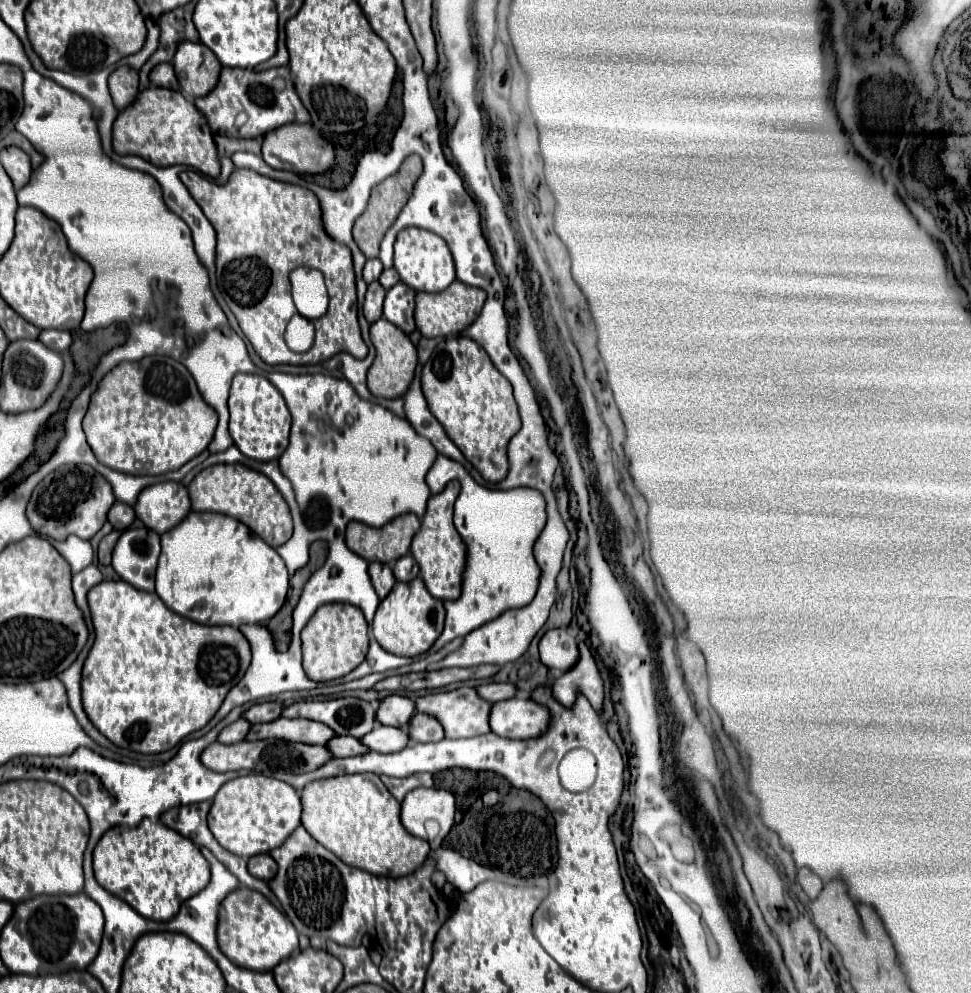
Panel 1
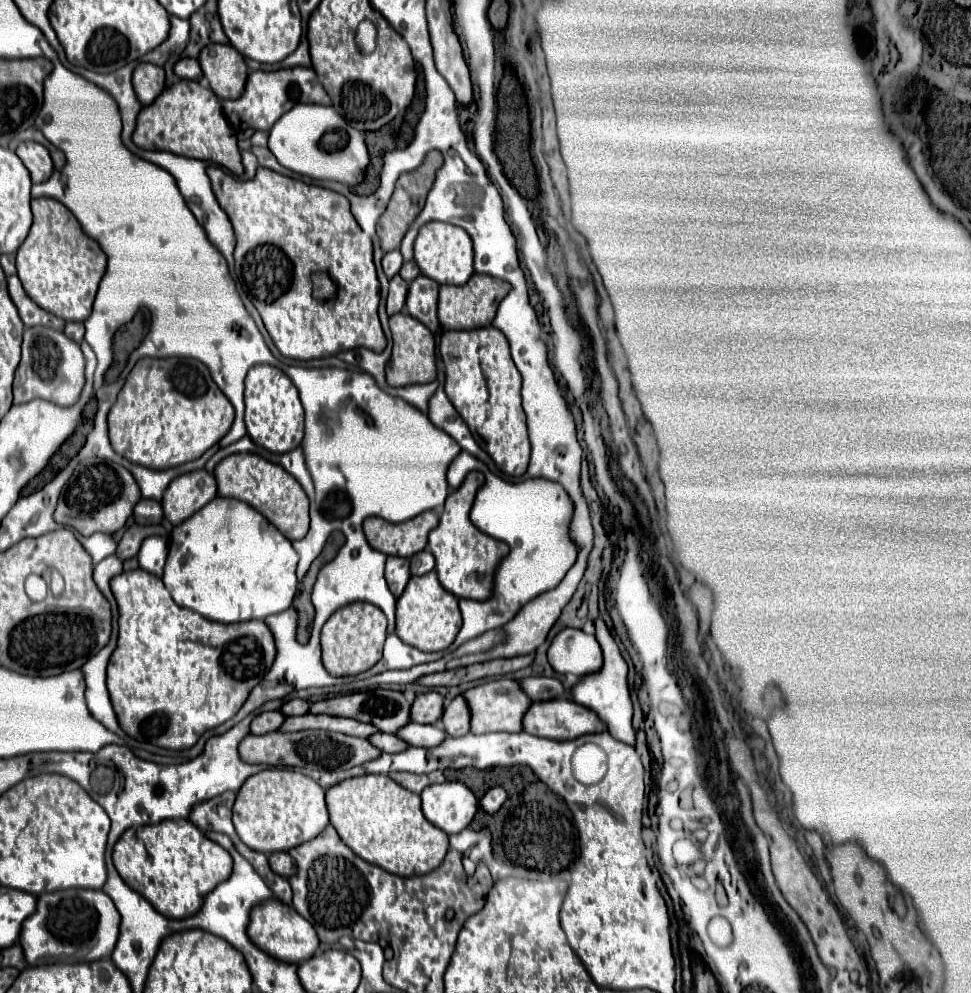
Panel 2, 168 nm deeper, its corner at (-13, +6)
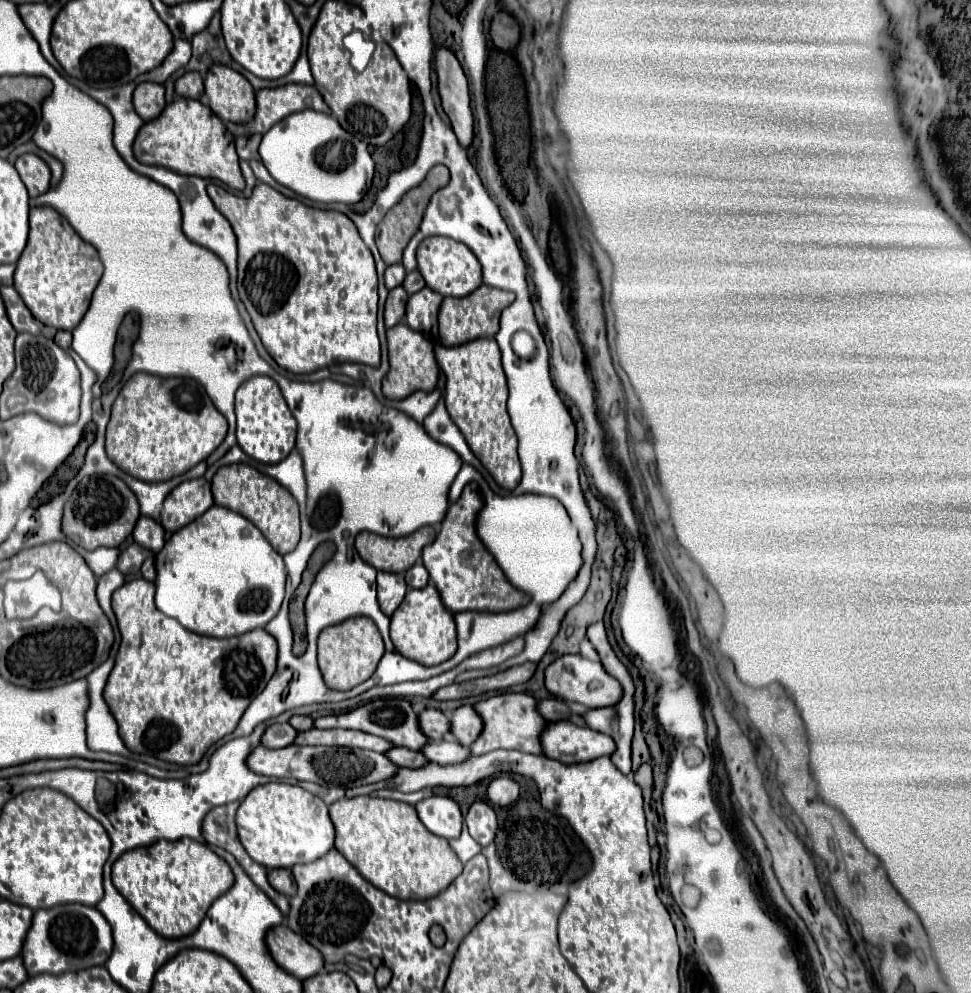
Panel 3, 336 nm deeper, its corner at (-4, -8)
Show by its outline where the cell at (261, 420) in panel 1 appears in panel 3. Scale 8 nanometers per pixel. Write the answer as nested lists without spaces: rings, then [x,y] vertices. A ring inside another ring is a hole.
[[[253,376],[245,380],[235,392],[235,414],[237,414],[237,442],[247,456],[257,458],[259,462],[265,464],[275,464],[293,450],[297,422],[273,378]]]

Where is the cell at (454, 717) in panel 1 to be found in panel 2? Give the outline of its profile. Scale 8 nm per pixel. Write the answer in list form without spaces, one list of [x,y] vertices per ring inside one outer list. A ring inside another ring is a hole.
[[[500,678],[486,684],[480,684],[476,688],[466,690],[464,700],[470,706],[472,720],[470,720],[470,732],[472,734],[486,734],[486,732],[520,732],[522,730],[522,716],[530,706],[528,696],[520,690],[516,680]]]

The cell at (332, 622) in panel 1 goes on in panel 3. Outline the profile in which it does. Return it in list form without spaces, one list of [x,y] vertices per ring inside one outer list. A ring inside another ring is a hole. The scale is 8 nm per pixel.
[[[355,616],[337,626],[329,626],[319,634],[319,670],[331,690],[351,690],[375,672],[385,652],[383,638],[371,618]]]

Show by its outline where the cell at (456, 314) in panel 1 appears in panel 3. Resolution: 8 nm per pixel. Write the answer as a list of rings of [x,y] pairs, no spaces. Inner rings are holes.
[[[479,286],[465,298],[445,298],[439,310],[439,340],[443,346],[461,346],[477,338],[493,338],[499,330],[501,312],[513,304],[515,294],[491,286]]]

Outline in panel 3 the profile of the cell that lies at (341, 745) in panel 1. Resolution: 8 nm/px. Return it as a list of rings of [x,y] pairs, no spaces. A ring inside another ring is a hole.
[[[393,748],[387,752],[387,756],[391,762],[395,762],[401,768],[421,768],[427,764],[427,758],[421,752],[409,748]]]

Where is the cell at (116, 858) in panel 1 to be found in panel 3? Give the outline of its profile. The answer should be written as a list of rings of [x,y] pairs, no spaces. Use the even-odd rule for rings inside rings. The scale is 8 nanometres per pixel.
[[[183,838],[177,842],[159,840],[151,848],[125,852],[113,864],[113,884],[125,900],[163,938],[183,938],[197,930],[209,906],[235,882],[229,864],[209,846]]]

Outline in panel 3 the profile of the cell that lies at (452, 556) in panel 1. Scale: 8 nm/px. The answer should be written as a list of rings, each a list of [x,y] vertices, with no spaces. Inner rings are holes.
[[[469,482],[461,498],[449,508],[445,520],[441,522],[435,542],[423,548],[423,564],[429,572],[429,578],[439,590],[445,608],[451,612],[465,612],[465,610],[507,612],[507,610],[517,610],[529,602],[529,596],[517,590],[505,578],[503,570],[497,566],[491,552],[479,540],[475,522],[481,508],[483,508],[483,496],[479,492],[479,486],[477,482]],[[463,550],[471,552],[469,560],[457,560],[457,554],[461,554]]]

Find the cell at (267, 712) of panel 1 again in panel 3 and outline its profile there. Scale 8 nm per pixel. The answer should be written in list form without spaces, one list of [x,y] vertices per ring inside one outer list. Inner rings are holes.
[[[293,716],[289,720],[289,724],[299,730],[299,732],[305,732],[305,730],[311,730],[313,728],[313,718],[311,716]]]

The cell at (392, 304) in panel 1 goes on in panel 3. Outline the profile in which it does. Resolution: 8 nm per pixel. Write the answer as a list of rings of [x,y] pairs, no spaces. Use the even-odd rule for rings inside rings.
[[[423,288],[415,294],[411,294],[409,302],[407,302],[407,316],[405,316],[409,328],[429,334],[433,330],[433,326],[437,324],[441,300],[443,300],[443,296],[433,292],[431,288]]]

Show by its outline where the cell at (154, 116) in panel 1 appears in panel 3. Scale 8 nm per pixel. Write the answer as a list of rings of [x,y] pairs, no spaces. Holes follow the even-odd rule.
[[[179,98],[171,102],[157,120],[145,122],[133,144],[135,158],[141,164],[153,164],[169,168],[177,174],[199,176],[199,178],[217,178],[233,190],[245,188],[245,178],[239,168],[239,156],[235,152],[235,142],[227,132],[223,120],[211,112],[199,100]]]

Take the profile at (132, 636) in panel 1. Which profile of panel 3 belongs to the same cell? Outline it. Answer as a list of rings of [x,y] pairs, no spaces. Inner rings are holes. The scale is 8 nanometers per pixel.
[[[143,578],[131,580],[131,582],[123,584],[113,594],[113,612],[117,616],[117,624],[119,624],[119,630],[121,630],[121,648],[119,648],[119,654],[117,654],[115,668],[109,674],[109,680],[107,680],[107,686],[105,686],[105,700],[109,704],[115,720],[119,722],[119,734],[121,734],[121,738],[123,738],[123,742],[127,744],[127,748],[131,752],[151,754],[155,758],[161,758],[161,760],[167,760],[167,762],[175,762],[175,764],[197,764],[203,758],[203,754],[207,752],[207,748],[211,744],[215,744],[217,740],[221,740],[223,736],[231,734],[235,730],[239,718],[243,716],[243,712],[247,710],[247,706],[251,704],[251,700],[267,686],[267,682],[275,674],[275,668],[277,668],[277,640],[269,632],[265,632],[263,628],[259,628],[255,632],[247,632],[247,634],[237,636],[237,638],[227,638],[227,640],[199,636],[199,634],[183,628],[177,620],[173,620],[169,616],[163,616],[163,612],[157,610],[155,602],[153,602],[153,596],[155,596],[155,584],[147,582]]]

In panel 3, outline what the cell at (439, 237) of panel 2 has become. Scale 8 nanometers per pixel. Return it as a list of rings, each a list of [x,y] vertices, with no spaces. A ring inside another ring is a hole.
[[[445,236],[425,238],[417,250],[417,262],[419,262],[419,272],[423,274],[427,286],[439,292],[441,296],[467,296],[483,284],[479,260],[465,244],[453,238]]]

